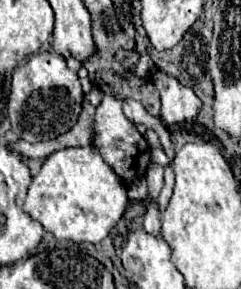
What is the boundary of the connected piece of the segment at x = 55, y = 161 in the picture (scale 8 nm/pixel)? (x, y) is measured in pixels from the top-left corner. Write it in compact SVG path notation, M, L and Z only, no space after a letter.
M84 146L62 148L50 154L44 160L38 176L32 178L22 208L58 240L96 244L104 240L118 224L126 206L128 196L120 178L112 172L112 168L108 168L96 148Z

